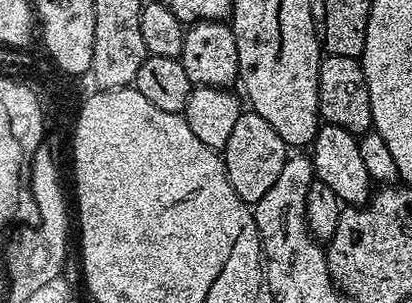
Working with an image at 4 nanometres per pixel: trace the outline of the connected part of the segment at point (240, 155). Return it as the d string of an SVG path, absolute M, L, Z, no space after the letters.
M241 112L238 121L234 124L234 132L230 132L230 140L226 140L222 151L226 176L242 196L242 200L249 204L254 204L270 192L274 180L278 180L278 175L282 172L282 164L290 157L289 147L284 145L282 136L262 120L262 116L251 112Z

